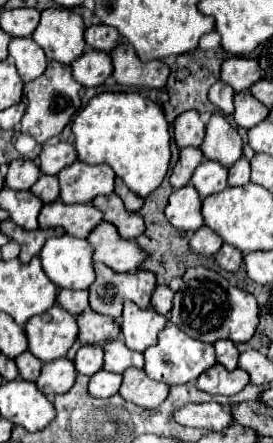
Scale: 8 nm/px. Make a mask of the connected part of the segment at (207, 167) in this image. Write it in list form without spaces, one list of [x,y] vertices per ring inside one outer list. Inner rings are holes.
[[[204,161],[202,165],[198,165],[198,169],[194,171],[194,177],[192,177],[192,185],[198,189],[200,197],[208,197],[208,195],[214,195],[214,193],[220,193],[222,189],[226,189],[228,185],[228,169],[222,167],[218,161]]]

